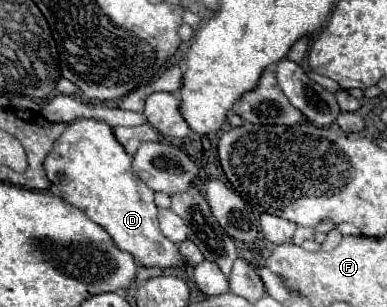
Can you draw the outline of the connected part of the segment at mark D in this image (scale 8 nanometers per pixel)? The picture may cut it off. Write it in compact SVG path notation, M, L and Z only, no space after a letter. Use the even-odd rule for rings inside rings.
M77 119L69 123L47 155L45 171L57 195L77 209L87 211L87 217L101 225L117 247L131 253L141 265L169 269L187 263L179 245L161 233L153 191L135 175L131 169L131 155L117 143L107 123L95 119Z

